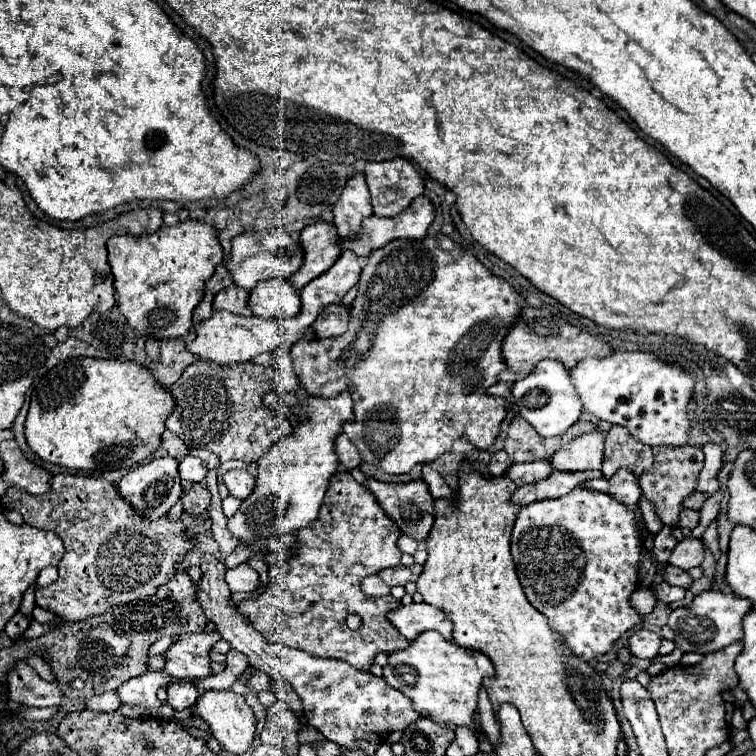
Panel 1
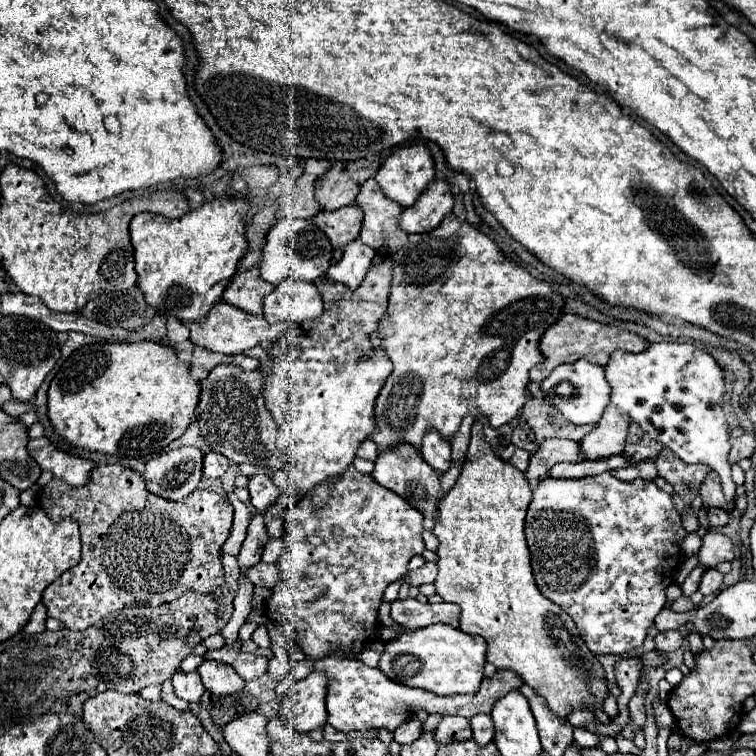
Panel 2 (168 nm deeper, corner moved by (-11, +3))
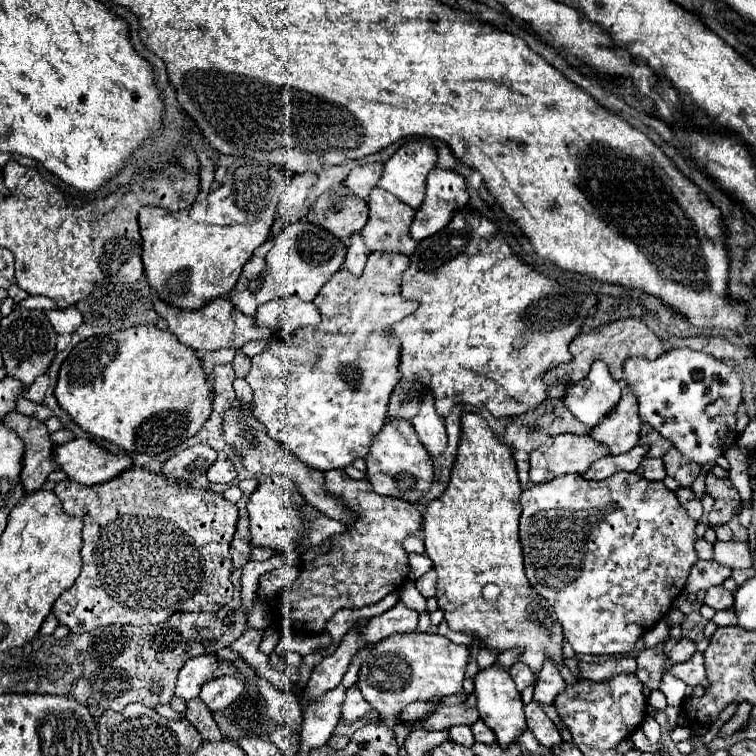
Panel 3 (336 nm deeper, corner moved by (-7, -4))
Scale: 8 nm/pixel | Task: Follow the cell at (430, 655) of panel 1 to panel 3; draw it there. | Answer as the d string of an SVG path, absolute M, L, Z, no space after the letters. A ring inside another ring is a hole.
M433 632L393 634L385 640L381 640L379 644L375 644L371 656L361 666L357 684L363 692L363 696L367 696L367 700L371 700L371 704L375 704L375 710L379 712L379 722L385 728L395 730L395 726L401 724L399 716L407 704L429 702L433 698L443 698L443 696L451 696L451 694L457 694L457 696L463 694L465 692L463 690L463 678L465 678L465 670L469 666L469 658L471 658L471 650L467 646L453 644L449 638L443 638L443 636L433 634Z

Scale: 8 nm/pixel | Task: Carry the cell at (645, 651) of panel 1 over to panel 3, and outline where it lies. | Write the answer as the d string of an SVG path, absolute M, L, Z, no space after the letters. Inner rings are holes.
M681 638L681 640L669 650L667 658L677 664L677 662L689 660L689 658L693 656L693 652L695 652L695 642L691 642L691 640L687 640L687 638Z

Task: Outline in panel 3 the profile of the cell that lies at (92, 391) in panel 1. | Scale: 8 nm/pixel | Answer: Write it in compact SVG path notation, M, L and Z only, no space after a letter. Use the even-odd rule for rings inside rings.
M135 326L79 342L61 364L55 398L71 420L93 438L107 440L129 454L159 454L179 446L199 432L211 414L213 394L195 350L179 344L169 330L157 326Z

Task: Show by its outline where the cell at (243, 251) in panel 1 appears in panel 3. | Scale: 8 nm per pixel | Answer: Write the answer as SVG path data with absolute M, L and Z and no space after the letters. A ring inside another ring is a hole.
M311 222L289 224L267 252L267 268L277 282L281 296L297 296L301 300L313 300L319 288L341 268L345 260L345 246L321 226Z

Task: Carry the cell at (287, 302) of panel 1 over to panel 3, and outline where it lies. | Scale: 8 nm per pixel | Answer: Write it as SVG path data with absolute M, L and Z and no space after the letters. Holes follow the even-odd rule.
M283 296L269 300L257 310L255 322L267 328L283 328L293 332L303 326L317 326L321 322L321 314L313 302L303 302L295 296Z

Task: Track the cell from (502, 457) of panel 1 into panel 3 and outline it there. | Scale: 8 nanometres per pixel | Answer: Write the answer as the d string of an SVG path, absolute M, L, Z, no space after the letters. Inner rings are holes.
M515 452L515 464L517 464L517 476L519 476L519 482L523 484L523 488L529 486L527 482L527 472L529 472L529 454L527 452Z

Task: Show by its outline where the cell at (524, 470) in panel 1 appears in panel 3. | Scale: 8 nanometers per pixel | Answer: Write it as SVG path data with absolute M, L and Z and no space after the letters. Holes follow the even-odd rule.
M561 434L531 452L529 480L533 484L553 480L555 476L585 472L595 460L603 458L603 448L589 436Z

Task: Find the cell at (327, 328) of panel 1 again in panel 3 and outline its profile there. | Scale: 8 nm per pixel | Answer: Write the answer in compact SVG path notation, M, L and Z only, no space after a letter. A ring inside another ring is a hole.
M371 252L367 264L365 264L365 270L359 278L353 278L347 270L339 270L331 276L331 280L319 290L319 294L315 296L315 306L319 308L321 312L321 324L319 326L309 326L309 328L299 328L291 334L285 334L285 332L277 332L275 336L269 338L269 346L267 350L259 352L257 356L251 358L251 370L249 374L245 376L247 384L253 388L253 404L255 404L255 416L257 420L261 420L261 424L265 424L267 428L267 434L273 436L277 442L281 442L289 452L293 452L301 462L309 464L311 468L315 470L335 470L335 468L347 468L351 466L357 458L365 458L369 448L371 448L371 442L373 438L377 436L377 432L383 428L385 424L385 414L387 414L387 400L395 388L395 384L399 382L399 370L397 370L397 364L399 364L399 340L391 340L391 324L403 320L405 316L409 316L411 312L415 312L417 304L415 302L409 302L409 300L403 300L399 296L399 280L401 280L401 274L403 274L403 268L407 268L407 256L399 254L399 252Z

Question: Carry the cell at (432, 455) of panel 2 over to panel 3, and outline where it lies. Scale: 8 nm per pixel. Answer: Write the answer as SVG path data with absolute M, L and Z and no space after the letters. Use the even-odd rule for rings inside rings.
M433 400L423 402L423 408L415 416L415 420L411 420L411 424L419 436L419 442L427 448L429 456L433 460L439 458L447 448L447 432L445 432L445 422L439 420L435 412Z

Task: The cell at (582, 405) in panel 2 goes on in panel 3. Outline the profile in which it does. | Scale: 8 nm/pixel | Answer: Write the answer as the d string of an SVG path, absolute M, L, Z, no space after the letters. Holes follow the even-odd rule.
M597 360L583 380L565 390L563 404L581 424L593 428L599 424L599 418L619 402L619 396L619 382L609 374L609 368Z

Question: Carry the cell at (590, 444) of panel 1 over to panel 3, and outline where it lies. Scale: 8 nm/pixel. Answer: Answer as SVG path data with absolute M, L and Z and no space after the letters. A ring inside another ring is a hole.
M623 388L621 400L613 410L609 410L603 420L591 428L589 436L605 446L611 456L625 454L639 442L639 416L637 416L637 400L631 388Z

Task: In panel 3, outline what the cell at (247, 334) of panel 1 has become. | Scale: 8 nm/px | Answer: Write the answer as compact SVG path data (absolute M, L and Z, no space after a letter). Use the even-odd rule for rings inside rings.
M215 298L207 308L201 308L199 312L183 312L179 308L171 308L163 304L161 300L155 302L157 314L167 322L169 330L177 336L177 340L195 352L211 352L211 350L221 350L221 348L241 348L243 344L251 340L267 340L273 336L273 330L269 328L259 328L255 324L255 318L243 316L243 312L235 310L233 304L227 298Z

